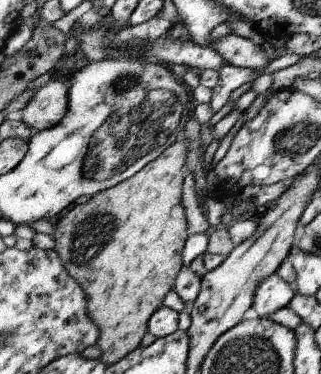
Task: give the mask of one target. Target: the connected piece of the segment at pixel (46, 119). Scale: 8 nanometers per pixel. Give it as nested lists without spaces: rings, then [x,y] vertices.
[[[55,76],[53,81],[48,81],[46,86],[40,87],[31,96],[26,106],[20,111],[22,120],[35,132],[60,124],[62,118],[65,117],[69,110],[70,85],[68,77]]]

